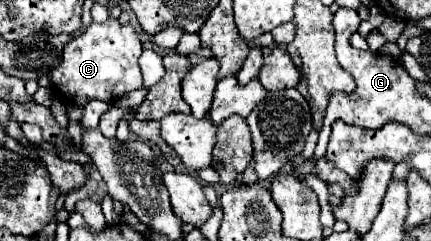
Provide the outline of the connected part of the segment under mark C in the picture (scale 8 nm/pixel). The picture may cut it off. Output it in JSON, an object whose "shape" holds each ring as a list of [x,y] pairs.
{"shape":[[[109,18],[103,24],[93,22],[65,44],[63,62],[51,72],[55,92],[65,102],[73,102],[77,106],[85,106],[91,100],[115,104],[127,92],[141,88],[141,70],[137,64],[139,56],[141,40],[131,24],[123,26],[115,18]]]}

